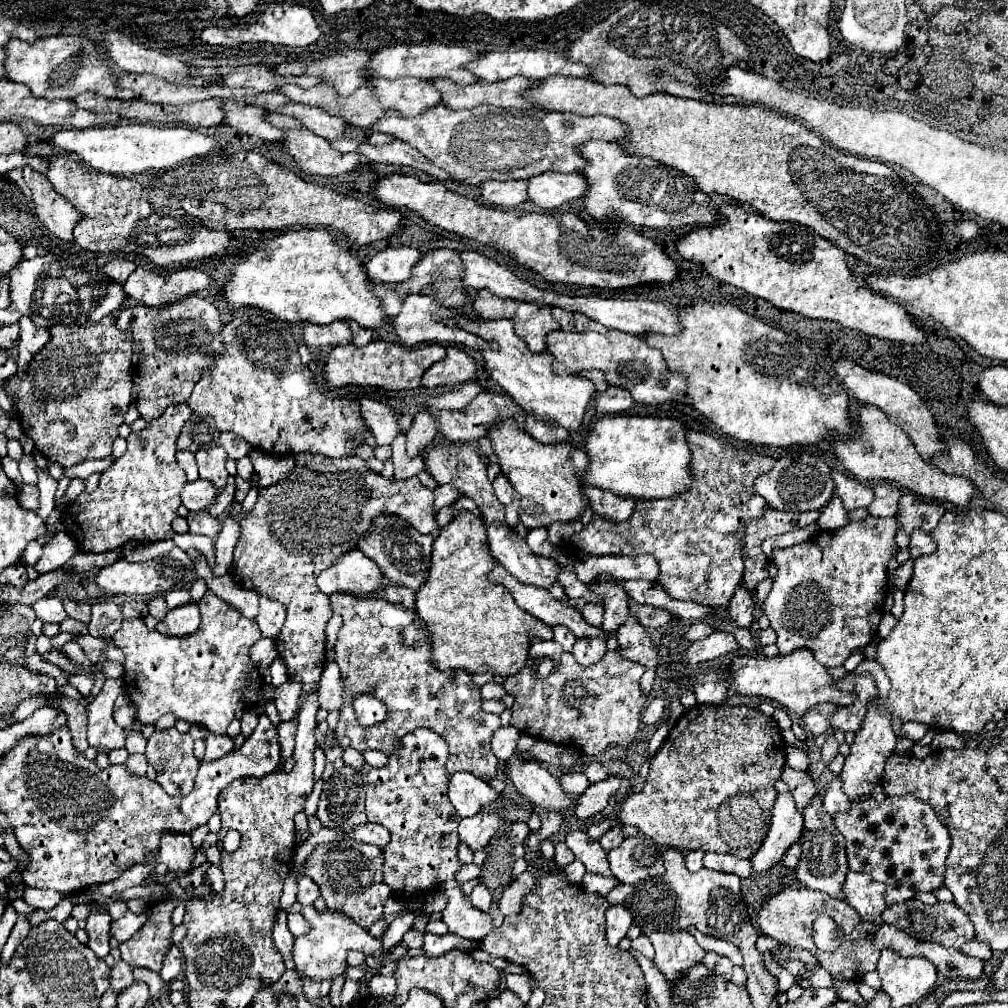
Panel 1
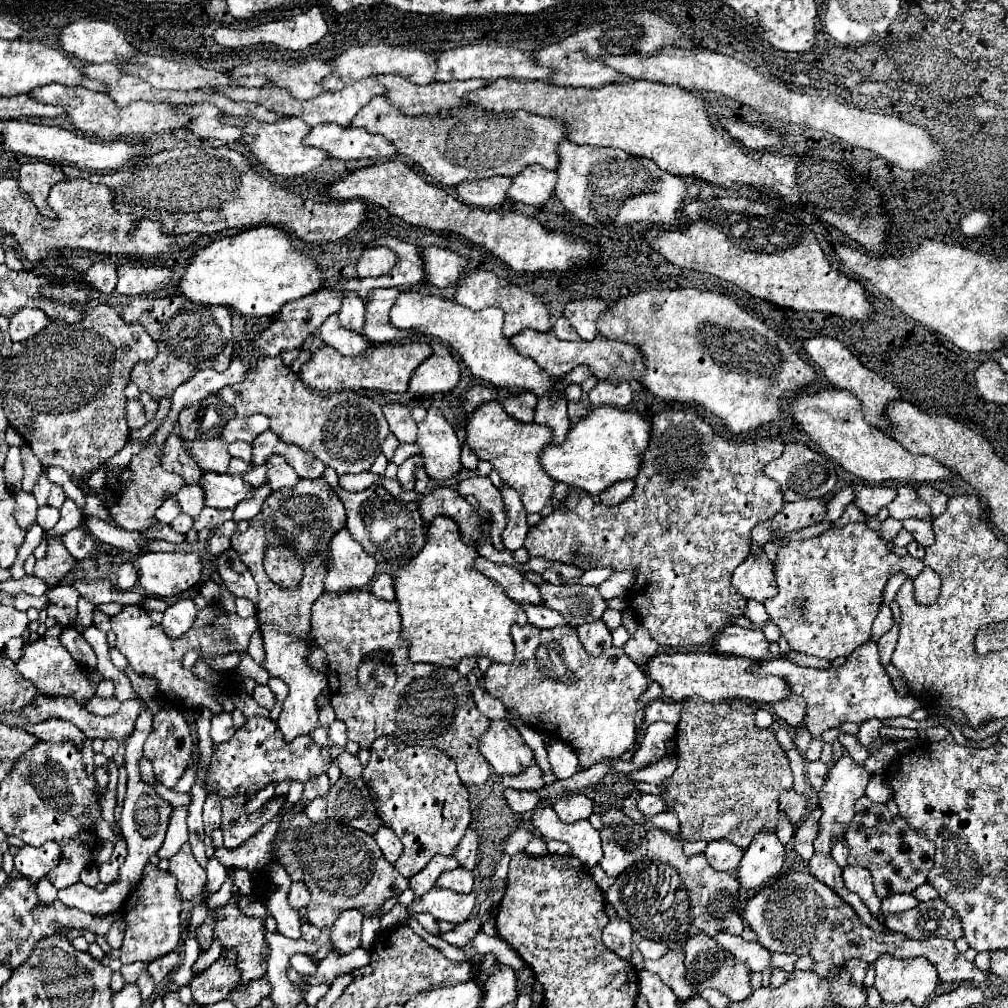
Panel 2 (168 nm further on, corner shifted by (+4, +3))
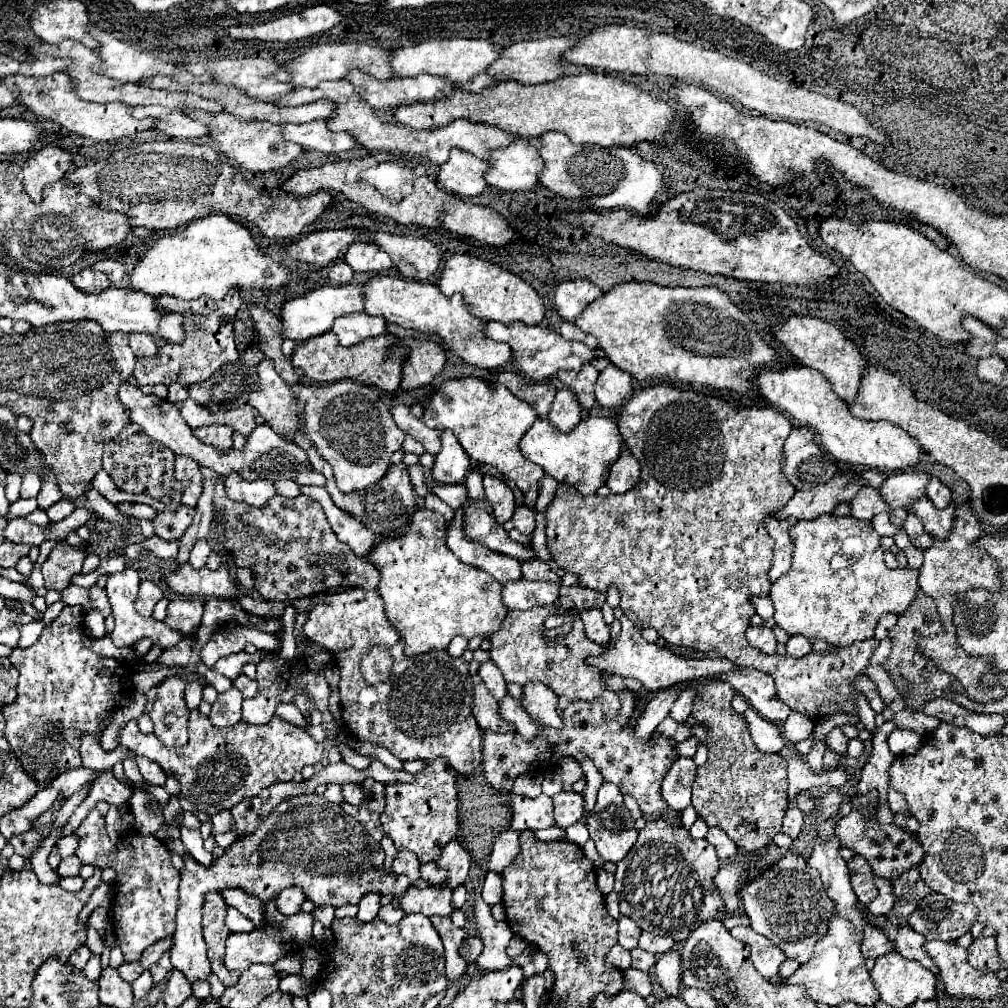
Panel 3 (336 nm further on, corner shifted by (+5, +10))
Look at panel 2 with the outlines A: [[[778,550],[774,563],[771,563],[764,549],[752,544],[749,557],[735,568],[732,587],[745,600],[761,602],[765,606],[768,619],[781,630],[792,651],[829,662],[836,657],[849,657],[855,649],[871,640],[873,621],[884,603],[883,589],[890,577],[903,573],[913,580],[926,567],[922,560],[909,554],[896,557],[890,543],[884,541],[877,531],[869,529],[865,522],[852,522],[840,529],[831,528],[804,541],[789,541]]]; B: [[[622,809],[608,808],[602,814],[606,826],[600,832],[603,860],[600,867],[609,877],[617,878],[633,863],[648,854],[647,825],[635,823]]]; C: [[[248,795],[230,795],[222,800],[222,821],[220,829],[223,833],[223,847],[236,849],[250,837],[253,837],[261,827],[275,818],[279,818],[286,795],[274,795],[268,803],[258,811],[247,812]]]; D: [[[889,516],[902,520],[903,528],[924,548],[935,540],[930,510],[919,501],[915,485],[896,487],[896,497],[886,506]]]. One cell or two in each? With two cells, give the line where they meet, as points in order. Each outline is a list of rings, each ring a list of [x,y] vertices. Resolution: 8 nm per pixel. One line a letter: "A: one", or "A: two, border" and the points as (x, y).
A: two, border (773, 563), (772, 573), (777, 590), (773, 596), (766, 598), (761, 603)
B: one
C: one
D: two, border (901, 519), (912, 516), (931, 520)

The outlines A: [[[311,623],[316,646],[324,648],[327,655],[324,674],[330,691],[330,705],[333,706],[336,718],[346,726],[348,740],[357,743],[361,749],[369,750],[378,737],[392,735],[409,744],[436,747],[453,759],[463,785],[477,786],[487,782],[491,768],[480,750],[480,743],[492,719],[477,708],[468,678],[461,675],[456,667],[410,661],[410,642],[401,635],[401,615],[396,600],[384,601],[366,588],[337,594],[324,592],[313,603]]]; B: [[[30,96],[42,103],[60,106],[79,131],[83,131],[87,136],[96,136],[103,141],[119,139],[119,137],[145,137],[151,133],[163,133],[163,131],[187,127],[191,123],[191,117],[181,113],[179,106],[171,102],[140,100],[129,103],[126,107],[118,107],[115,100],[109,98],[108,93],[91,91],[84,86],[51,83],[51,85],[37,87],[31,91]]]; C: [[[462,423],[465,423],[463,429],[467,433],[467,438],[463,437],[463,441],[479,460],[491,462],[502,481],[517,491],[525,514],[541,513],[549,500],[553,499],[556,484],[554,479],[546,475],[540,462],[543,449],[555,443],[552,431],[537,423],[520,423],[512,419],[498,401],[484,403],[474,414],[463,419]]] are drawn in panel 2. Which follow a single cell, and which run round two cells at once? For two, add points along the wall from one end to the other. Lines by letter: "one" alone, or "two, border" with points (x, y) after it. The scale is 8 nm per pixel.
A: one
B: one
C: one

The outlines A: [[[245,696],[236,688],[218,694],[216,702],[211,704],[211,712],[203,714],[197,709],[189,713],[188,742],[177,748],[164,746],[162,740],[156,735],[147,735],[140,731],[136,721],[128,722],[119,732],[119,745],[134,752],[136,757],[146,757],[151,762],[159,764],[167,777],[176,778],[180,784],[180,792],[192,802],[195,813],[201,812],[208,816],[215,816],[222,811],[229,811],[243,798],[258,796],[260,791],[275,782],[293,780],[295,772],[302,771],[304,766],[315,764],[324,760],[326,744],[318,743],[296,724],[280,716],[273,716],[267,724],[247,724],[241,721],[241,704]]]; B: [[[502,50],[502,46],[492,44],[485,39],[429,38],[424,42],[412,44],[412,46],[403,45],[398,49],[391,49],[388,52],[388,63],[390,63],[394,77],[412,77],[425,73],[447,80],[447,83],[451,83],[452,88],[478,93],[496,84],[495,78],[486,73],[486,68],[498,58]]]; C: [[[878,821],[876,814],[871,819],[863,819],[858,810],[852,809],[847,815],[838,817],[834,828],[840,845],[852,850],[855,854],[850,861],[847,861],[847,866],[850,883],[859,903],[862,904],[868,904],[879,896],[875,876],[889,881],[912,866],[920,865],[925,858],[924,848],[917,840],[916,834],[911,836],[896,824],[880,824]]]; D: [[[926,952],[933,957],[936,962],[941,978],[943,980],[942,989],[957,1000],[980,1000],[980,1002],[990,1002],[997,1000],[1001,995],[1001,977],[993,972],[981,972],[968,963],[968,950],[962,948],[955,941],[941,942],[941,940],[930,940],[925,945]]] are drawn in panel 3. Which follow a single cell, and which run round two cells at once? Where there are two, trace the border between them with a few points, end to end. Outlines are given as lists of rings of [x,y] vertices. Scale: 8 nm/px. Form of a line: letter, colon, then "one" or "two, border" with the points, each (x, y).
A: two, border (208, 714), (209, 719), (218, 727), (228, 727), (240, 721)
B: one
C: two, border (855, 855), (861, 855), (869, 863), (875, 875)
D: one

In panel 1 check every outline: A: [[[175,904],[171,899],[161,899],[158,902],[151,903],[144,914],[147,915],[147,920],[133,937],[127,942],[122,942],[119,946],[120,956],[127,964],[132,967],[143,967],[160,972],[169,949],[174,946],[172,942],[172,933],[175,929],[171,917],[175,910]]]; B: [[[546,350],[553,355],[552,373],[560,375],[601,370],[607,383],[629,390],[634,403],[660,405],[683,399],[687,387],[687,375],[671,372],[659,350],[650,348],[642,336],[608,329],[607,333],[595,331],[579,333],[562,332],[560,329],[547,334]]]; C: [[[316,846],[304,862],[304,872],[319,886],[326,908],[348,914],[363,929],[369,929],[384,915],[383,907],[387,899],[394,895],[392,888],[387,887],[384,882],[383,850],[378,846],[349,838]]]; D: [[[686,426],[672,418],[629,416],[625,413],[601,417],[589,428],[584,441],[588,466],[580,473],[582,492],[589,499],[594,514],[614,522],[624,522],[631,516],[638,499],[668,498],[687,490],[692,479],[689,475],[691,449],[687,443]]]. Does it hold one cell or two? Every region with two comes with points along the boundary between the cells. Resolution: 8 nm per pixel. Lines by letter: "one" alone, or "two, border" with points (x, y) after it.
A: one
B: one
C: one
D: two, border (582, 484), (606, 489), (620, 496), (631, 496), (636, 500)

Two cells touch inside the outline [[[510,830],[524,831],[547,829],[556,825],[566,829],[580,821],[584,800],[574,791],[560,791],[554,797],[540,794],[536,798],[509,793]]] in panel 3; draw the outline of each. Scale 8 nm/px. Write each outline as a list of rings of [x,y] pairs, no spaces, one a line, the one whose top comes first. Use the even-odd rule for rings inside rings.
[[[560,791],[552,797],[554,823],[557,827],[566,829],[580,821],[584,812],[584,800],[581,794],[574,791]]]
[[[509,793],[510,830],[524,831],[554,827],[552,797],[540,794],[536,798]]]

